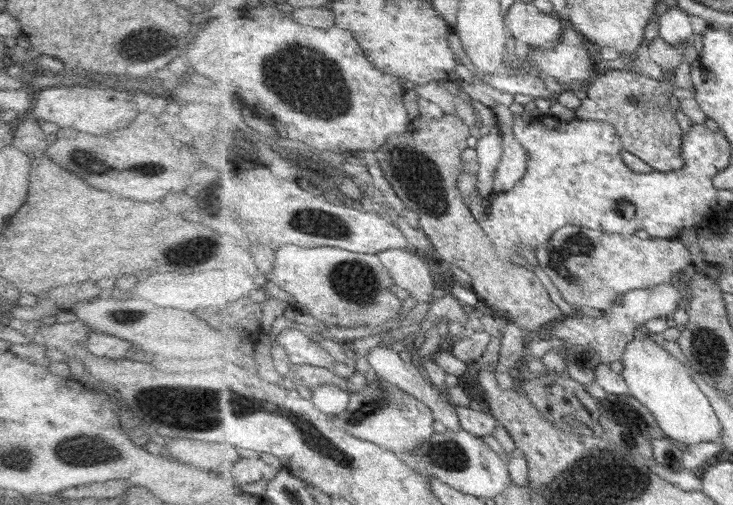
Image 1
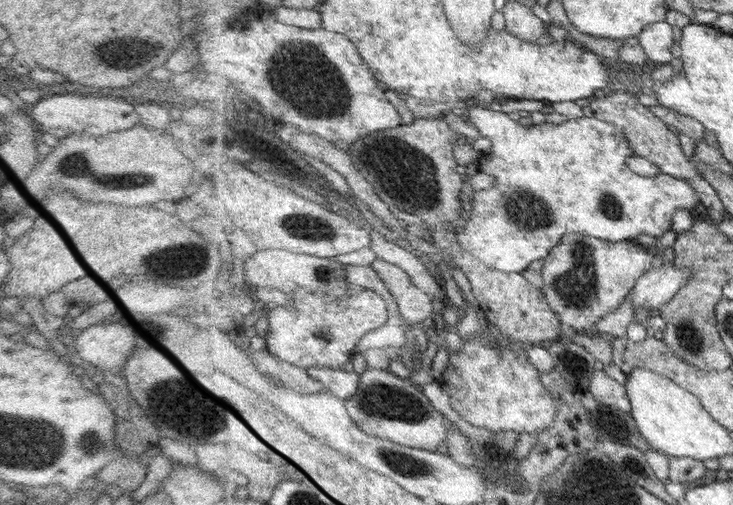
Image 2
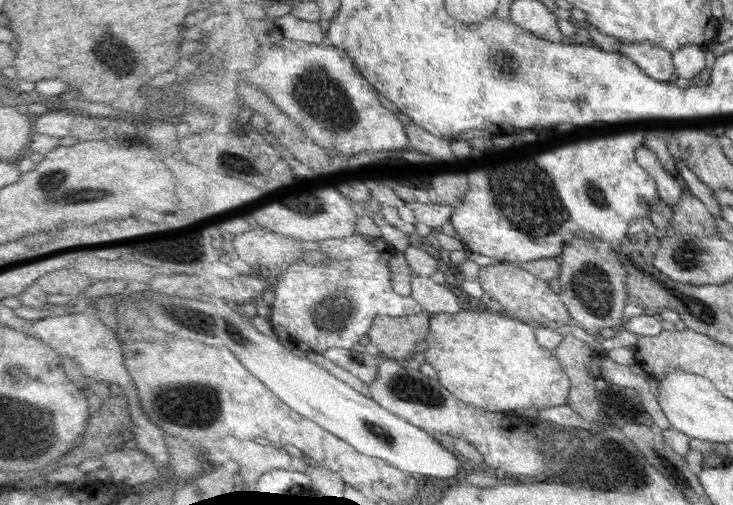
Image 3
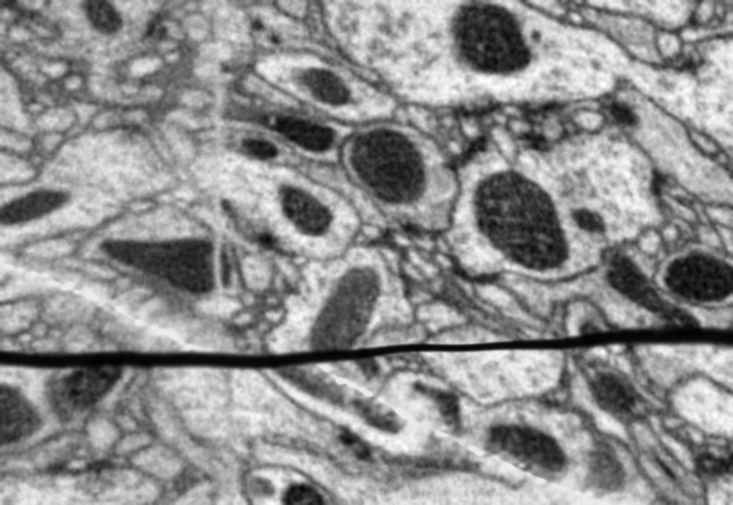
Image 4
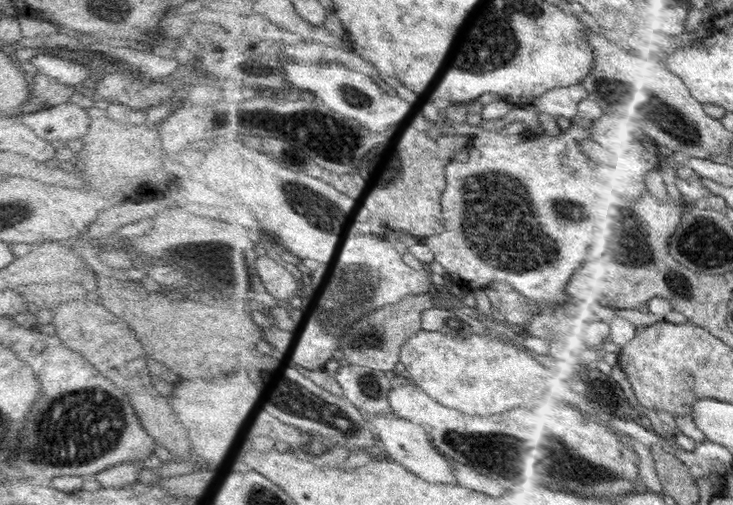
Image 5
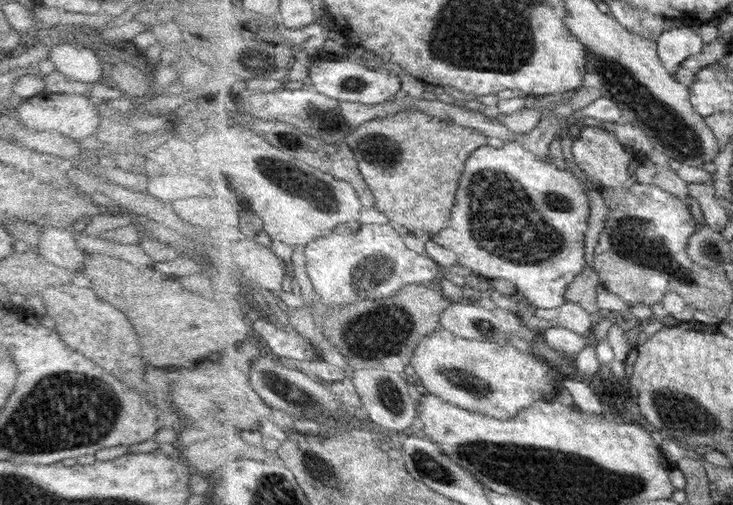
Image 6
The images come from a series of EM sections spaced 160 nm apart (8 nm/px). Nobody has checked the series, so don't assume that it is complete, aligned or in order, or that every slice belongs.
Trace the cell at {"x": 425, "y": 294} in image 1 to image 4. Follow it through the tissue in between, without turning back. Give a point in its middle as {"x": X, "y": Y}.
{"x": 441, "y": 315}

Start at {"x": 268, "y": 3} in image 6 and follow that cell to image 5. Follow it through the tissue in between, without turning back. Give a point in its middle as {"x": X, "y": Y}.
{"x": 277, "y": 9}

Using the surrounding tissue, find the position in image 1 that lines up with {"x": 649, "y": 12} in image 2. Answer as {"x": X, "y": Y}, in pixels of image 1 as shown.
{"x": 666, "y": 6}

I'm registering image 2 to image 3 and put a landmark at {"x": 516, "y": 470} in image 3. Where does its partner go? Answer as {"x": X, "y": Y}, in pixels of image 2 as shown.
{"x": 516, "y": 495}

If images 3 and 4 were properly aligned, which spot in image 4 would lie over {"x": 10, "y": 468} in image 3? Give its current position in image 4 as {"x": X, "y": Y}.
{"x": 13, "y": 467}

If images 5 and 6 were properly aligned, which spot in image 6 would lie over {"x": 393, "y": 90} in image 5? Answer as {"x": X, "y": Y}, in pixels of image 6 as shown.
{"x": 385, "y": 73}

